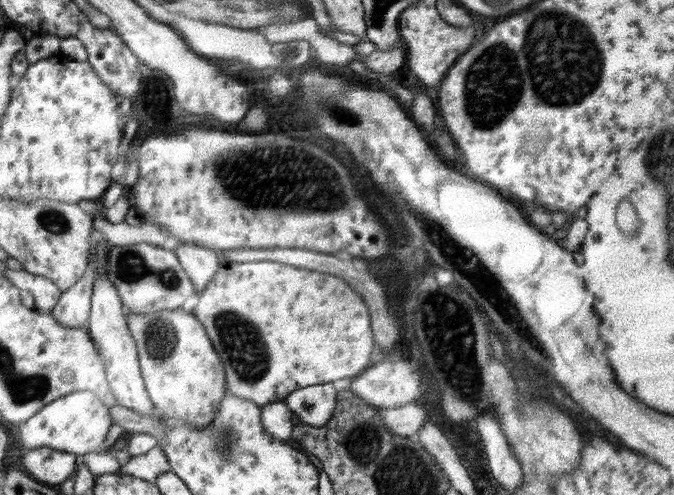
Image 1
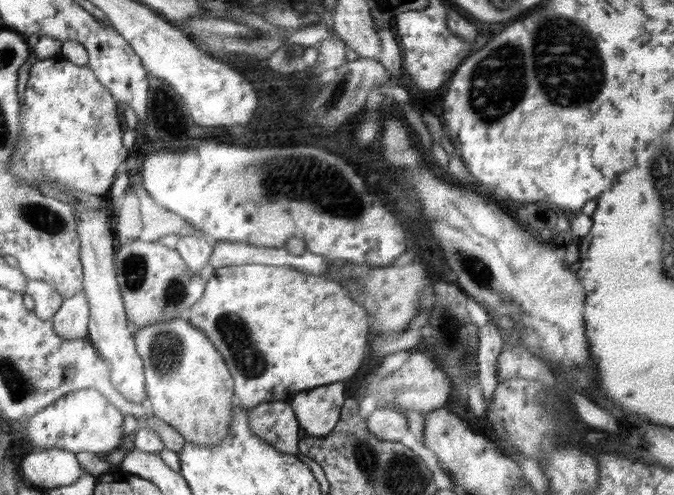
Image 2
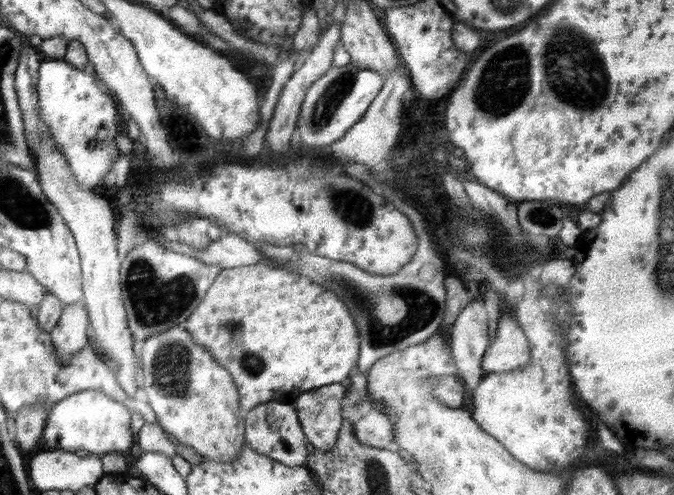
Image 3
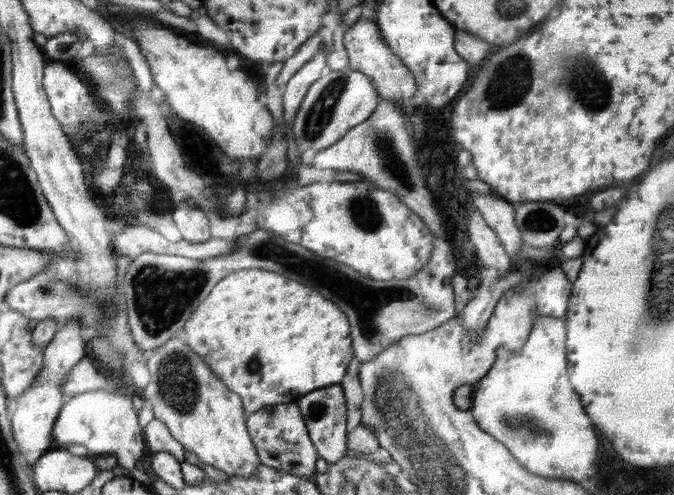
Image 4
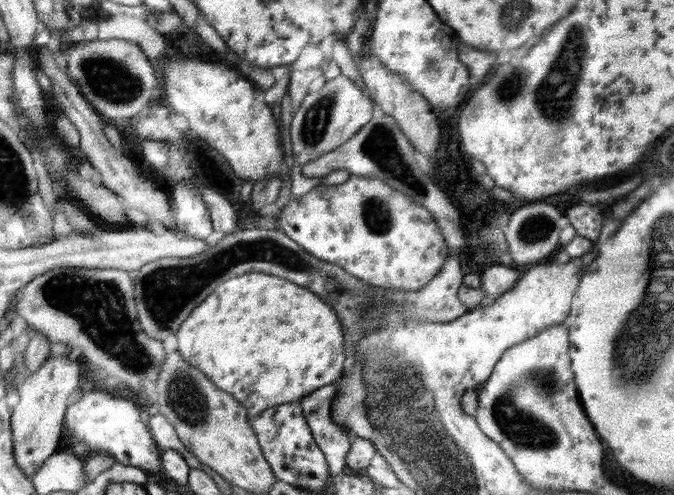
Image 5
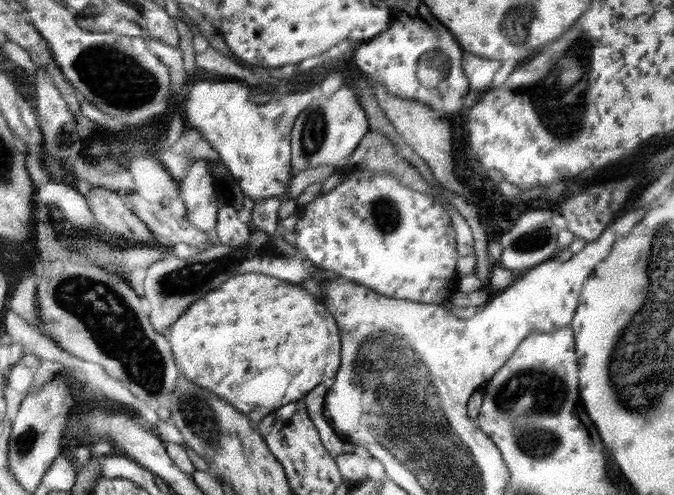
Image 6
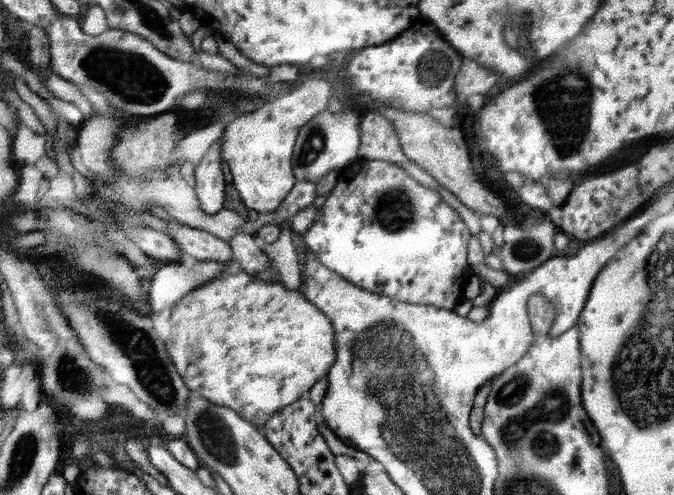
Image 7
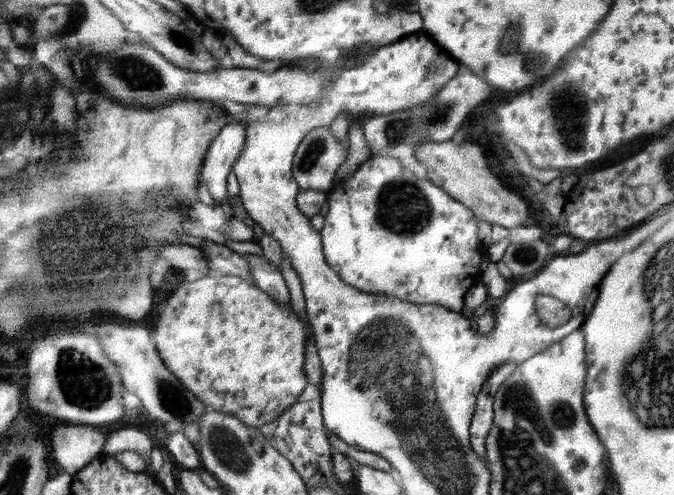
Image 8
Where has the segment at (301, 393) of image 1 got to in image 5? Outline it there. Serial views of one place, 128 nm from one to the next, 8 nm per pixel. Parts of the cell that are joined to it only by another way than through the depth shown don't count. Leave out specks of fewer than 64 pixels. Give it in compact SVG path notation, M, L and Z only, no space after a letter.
M337 384L321 386L299 401L312 436L324 453L331 477L346 471L346 456L350 450L348 431L332 419L332 400L338 392L336 388Z

